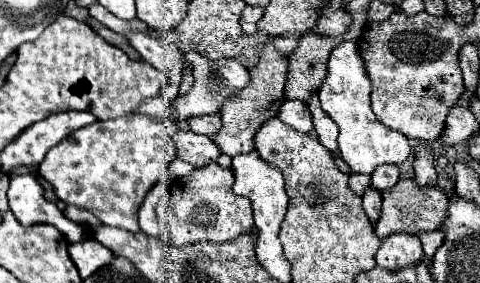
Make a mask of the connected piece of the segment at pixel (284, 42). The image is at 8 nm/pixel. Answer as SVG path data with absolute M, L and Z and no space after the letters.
M286 34L286 36L280 36L280 38L274 38L274 46L284 56L288 56L294 50L294 46L300 44L300 38L302 38L302 34Z

